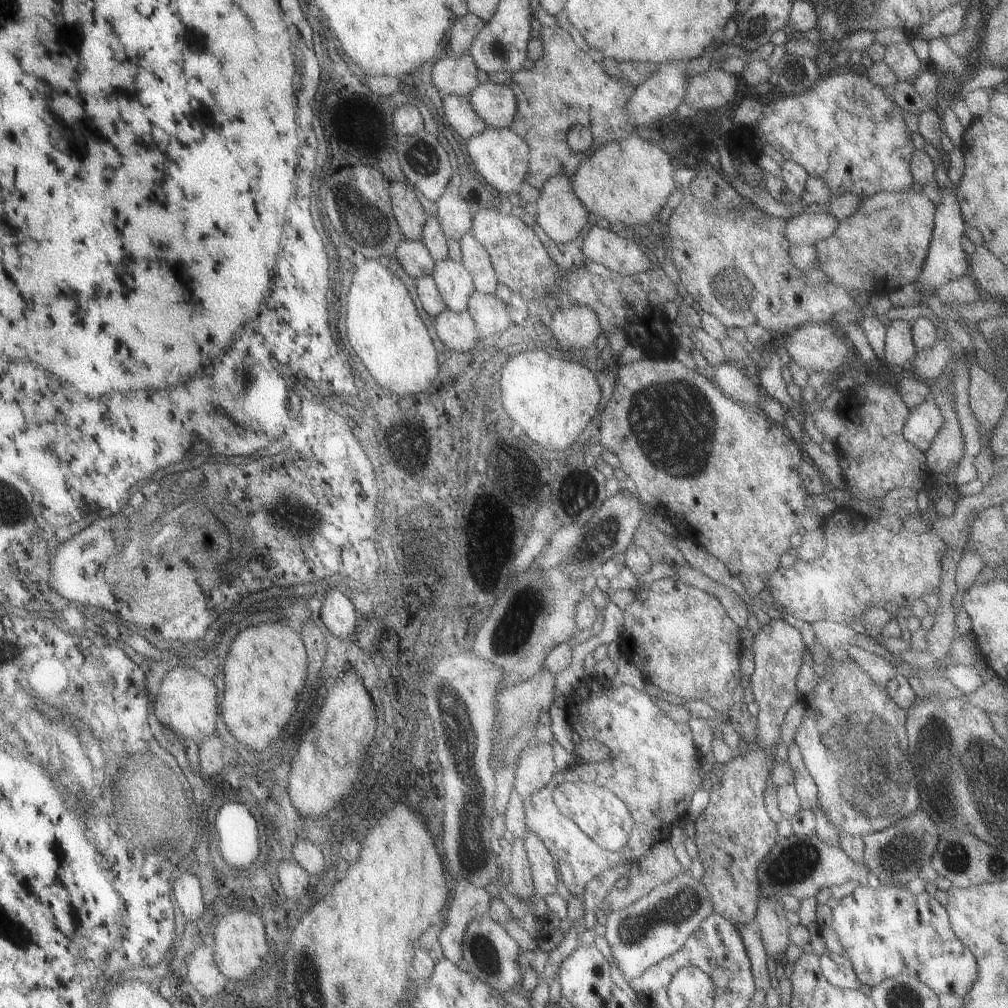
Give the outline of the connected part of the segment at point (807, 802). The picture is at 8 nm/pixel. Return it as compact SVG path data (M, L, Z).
M792 742L788 749L787 763L793 771L793 779L795 779L795 781L792 786L794 787L797 799L799 800L799 809L803 811L813 810L816 806L816 787L803 765L794 742Z

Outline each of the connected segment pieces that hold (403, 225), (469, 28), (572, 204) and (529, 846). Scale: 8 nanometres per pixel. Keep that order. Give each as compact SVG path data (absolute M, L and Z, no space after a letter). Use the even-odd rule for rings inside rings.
M404 180L389 182L387 189L399 232L407 240L420 240L427 216L415 196L414 188Z
M467 13L461 18L455 18L453 26L449 28L449 34L446 36L447 52L450 54L465 54L471 46L471 41L484 25L481 18L475 14Z
M555 174L541 185L535 208L537 210L535 210L534 217L537 224L553 242L557 243L566 243L573 240L581 232L581 228L585 226L589 216L585 206L573 194L571 176L563 176L563 174Z
M529 830L525 831L523 838L520 838L519 841L527 855L534 894L541 898L556 894L557 876L553 868L552 858L545 846Z

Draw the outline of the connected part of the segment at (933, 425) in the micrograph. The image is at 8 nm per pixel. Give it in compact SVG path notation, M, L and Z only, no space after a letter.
M929 392L918 406L909 409L902 434L905 441L914 445L924 454L929 449L933 438L936 438L943 422L943 416L938 410L931 392Z

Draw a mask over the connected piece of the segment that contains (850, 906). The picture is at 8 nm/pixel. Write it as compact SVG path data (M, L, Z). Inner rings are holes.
M872 881L865 886L859 884L850 896L837 900L837 904L830 909L829 928L835 933L848 965L860 984L871 987L889 976L902 973L914 977L935 995L951 994L962 999L973 987L977 979L975 958L953 935L944 907L925 890L912 894L905 885Z

